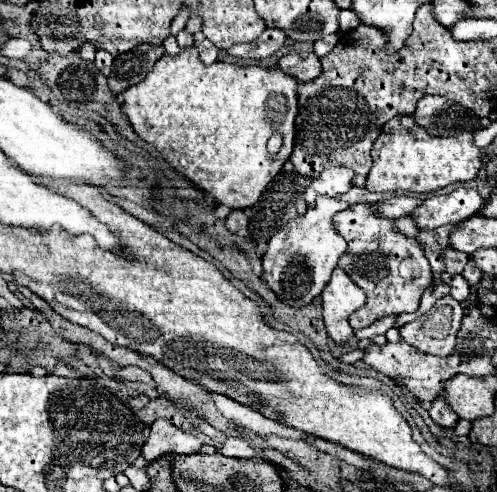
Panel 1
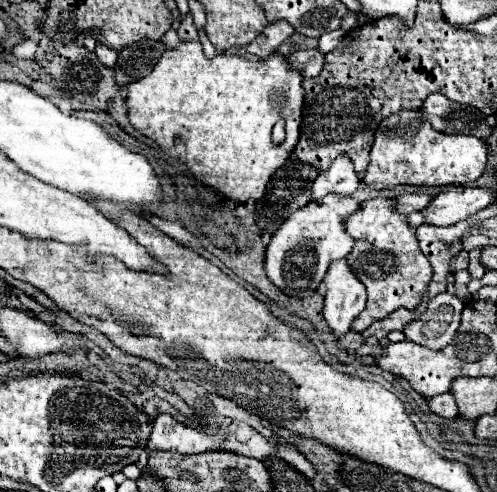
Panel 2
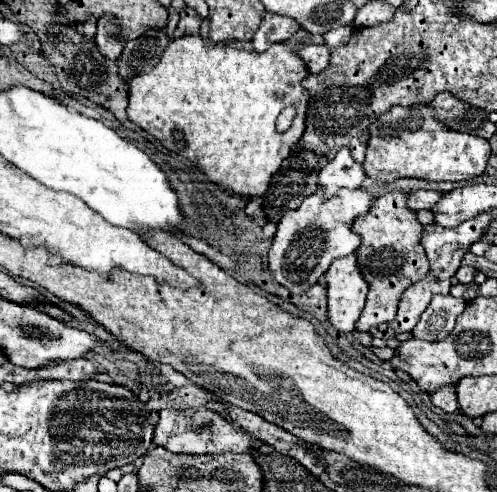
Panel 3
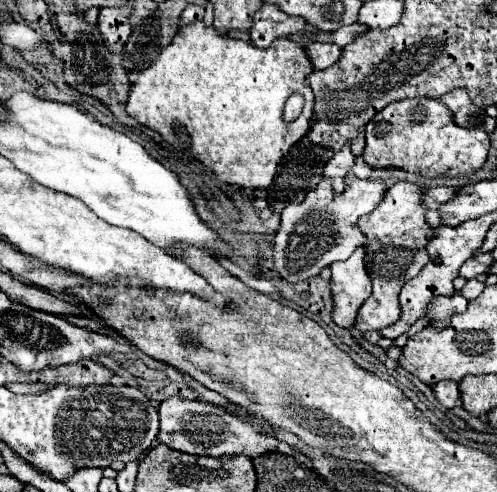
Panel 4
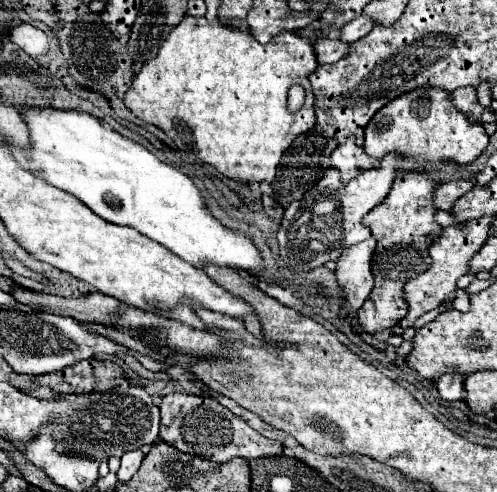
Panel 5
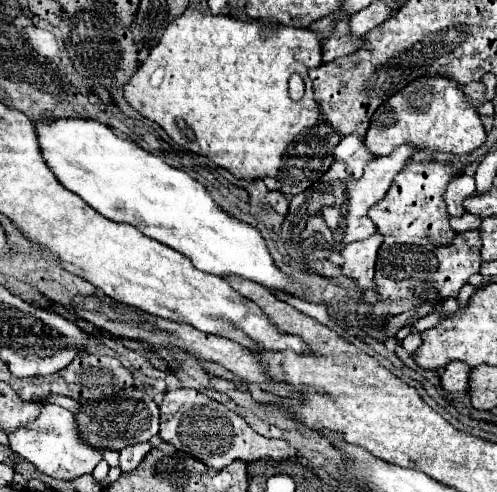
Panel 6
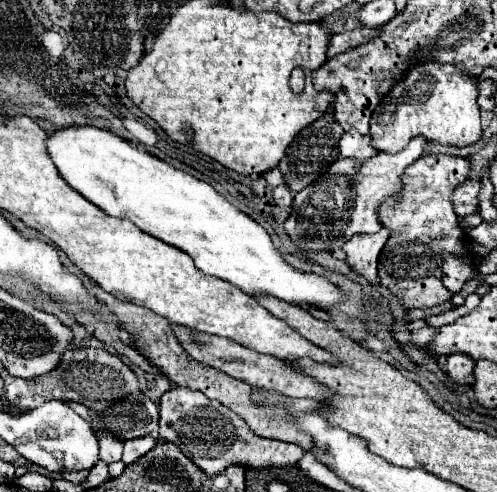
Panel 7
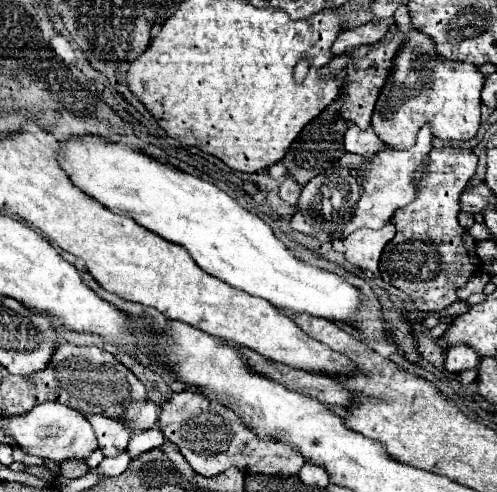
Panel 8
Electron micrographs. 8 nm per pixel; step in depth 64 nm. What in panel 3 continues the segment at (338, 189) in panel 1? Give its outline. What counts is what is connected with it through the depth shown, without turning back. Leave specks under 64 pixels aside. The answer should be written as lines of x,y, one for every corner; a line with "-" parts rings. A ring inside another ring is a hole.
342,148
334,160
330,160
318,174
318,188
322,188
322,194
326,198
330,198
336,194
338,189
348,188
348,190
356,190
360,188
364,182
372,182
362,166
358,162
354,162
354,158
350,156
348,148

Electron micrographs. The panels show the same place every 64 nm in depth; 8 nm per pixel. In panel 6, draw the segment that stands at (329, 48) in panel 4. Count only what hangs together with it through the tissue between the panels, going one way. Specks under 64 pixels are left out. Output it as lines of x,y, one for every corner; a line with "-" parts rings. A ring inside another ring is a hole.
342,36
342,38
326,38
322,40
322,60
330,62
340,56
348,56
360,48
364,38
352,38
352,36

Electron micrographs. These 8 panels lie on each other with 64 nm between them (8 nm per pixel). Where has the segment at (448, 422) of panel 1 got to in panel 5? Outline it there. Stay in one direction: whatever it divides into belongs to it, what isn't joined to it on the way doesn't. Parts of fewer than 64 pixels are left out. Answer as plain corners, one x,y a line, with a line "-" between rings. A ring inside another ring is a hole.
444,374
436,382
436,388
438,388
440,398
446,402
462,400
464,398
464,376
462,374

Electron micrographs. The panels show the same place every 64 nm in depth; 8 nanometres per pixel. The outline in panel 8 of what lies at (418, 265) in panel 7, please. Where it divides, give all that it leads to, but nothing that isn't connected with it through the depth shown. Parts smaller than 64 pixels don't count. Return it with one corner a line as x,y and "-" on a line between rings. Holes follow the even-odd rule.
434,148
428,164
416,170
416,198
408,206
398,208
390,218
396,234
382,252
380,274
386,284
408,294
416,310
440,312
450,306
458,300
456,290
478,272
476,242
458,224
458,198
474,174
476,162
478,156
470,150

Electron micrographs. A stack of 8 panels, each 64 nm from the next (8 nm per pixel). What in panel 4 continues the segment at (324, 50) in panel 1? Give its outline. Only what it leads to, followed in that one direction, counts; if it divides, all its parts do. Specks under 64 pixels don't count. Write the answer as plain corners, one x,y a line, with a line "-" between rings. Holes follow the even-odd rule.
348,24
348,26
342,26
338,30
332,32
332,42
340,48
344,48
346,44
350,44
356,36
360,36
362,32
366,32
366,26
362,24

